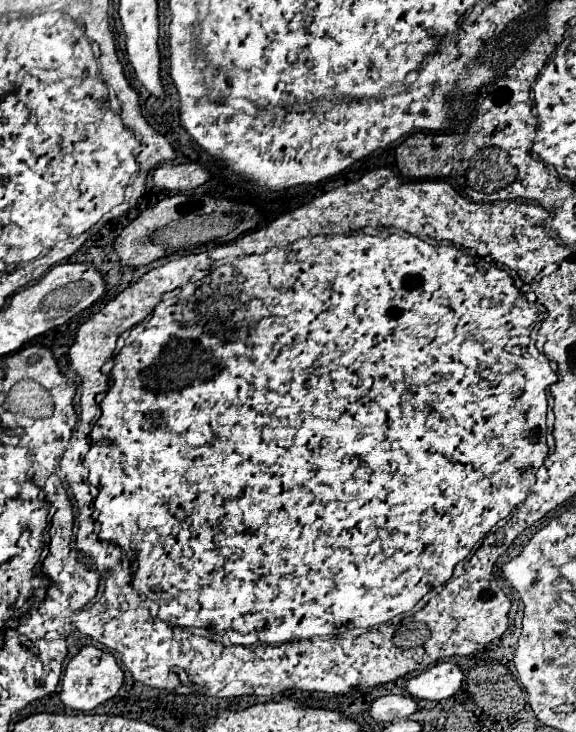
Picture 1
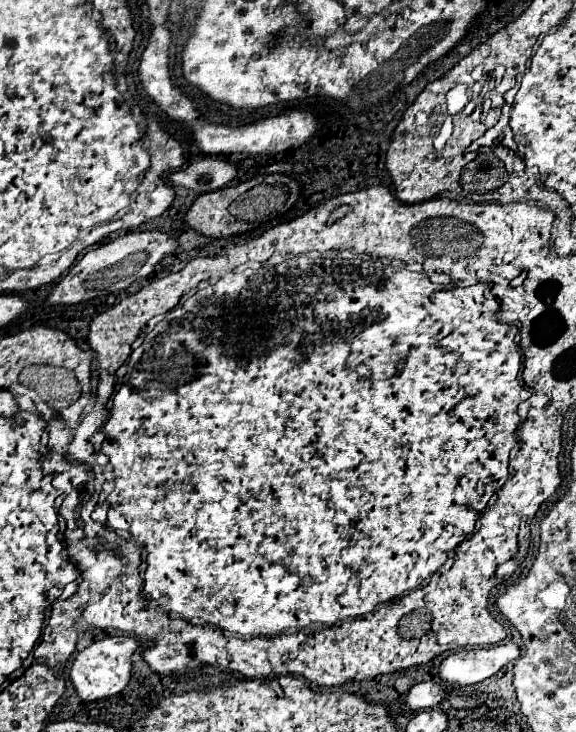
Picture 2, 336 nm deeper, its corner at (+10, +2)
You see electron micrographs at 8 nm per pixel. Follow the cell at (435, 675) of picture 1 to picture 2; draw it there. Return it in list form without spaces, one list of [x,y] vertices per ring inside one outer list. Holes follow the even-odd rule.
[[[513,642],[491,648],[469,648],[447,656],[439,666],[439,676],[449,684],[477,684],[497,674],[507,662],[519,658],[519,646]]]

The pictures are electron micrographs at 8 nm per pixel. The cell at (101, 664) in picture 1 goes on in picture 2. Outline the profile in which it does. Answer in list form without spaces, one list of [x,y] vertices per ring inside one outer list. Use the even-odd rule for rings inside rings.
[[[113,636],[113,638],[103,638],[85,648],[83,652],[79,652],[71,668],[71,682],[75,684],[77,694],[89,702],[119,694],[131,680],[131,668],[133,668],[131,656],[135,654],[137,646],[139,642],[131,636]]]

